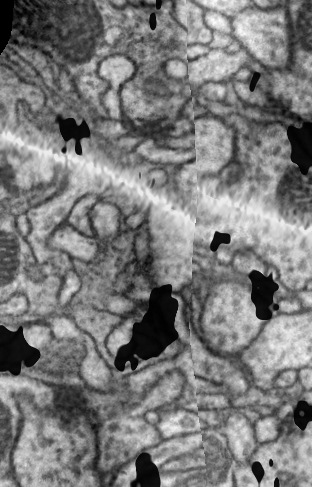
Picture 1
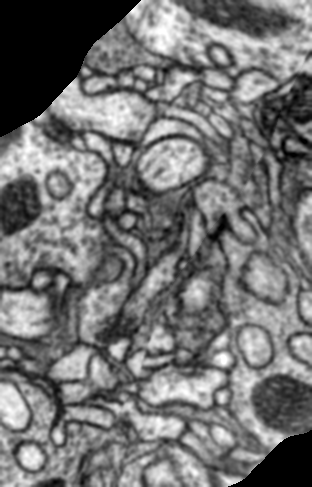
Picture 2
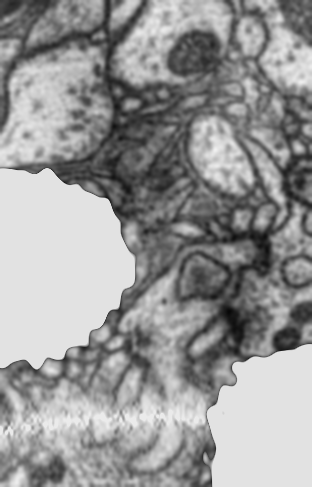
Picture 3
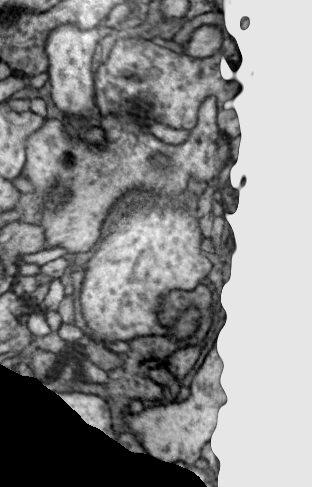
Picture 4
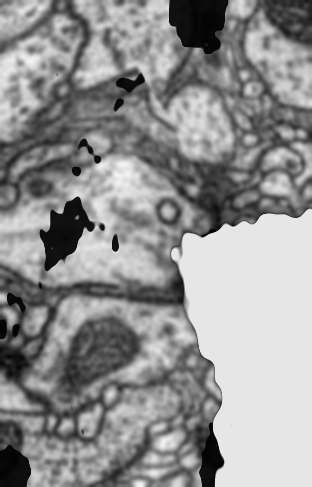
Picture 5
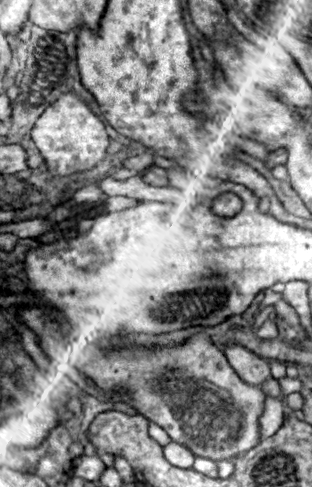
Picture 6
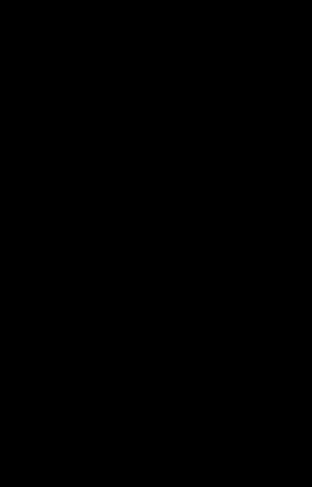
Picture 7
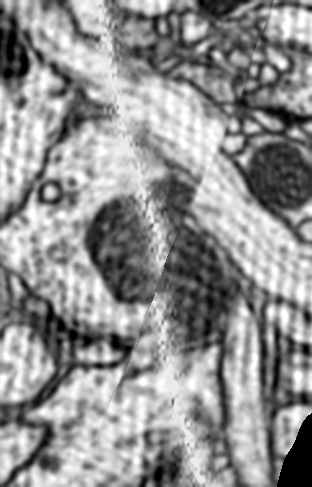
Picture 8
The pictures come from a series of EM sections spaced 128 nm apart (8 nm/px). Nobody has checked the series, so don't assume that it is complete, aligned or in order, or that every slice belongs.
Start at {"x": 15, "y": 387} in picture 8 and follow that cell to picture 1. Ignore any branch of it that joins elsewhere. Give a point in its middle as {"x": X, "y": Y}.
{"x": 232, "y": 316}

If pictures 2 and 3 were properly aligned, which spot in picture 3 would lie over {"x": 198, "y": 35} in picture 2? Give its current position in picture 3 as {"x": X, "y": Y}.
{"x": 308, "y": 61}

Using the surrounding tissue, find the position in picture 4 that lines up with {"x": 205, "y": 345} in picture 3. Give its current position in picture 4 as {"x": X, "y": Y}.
{"x": 103, "y": 149}

